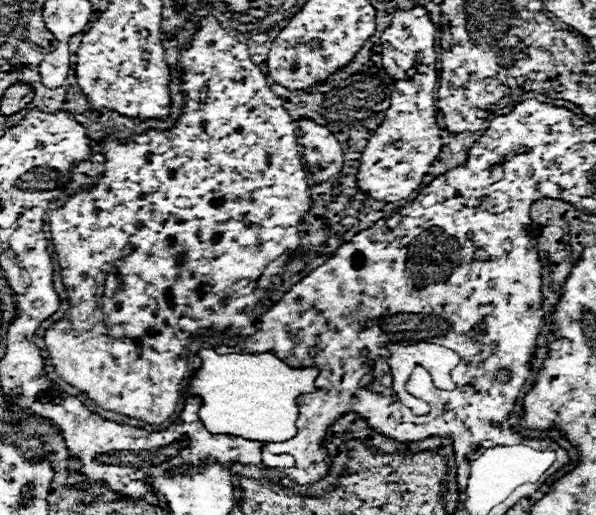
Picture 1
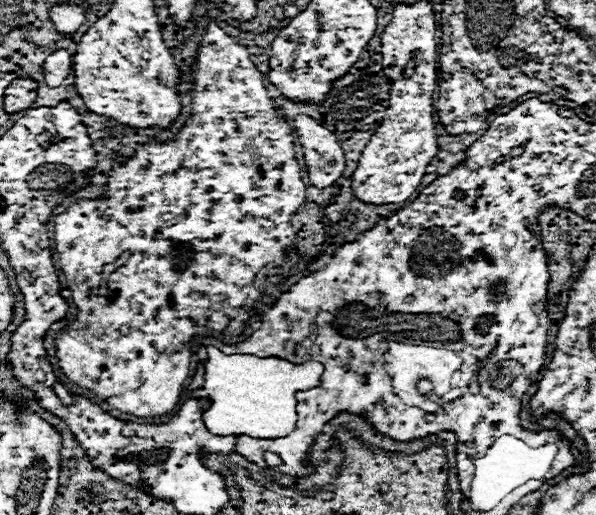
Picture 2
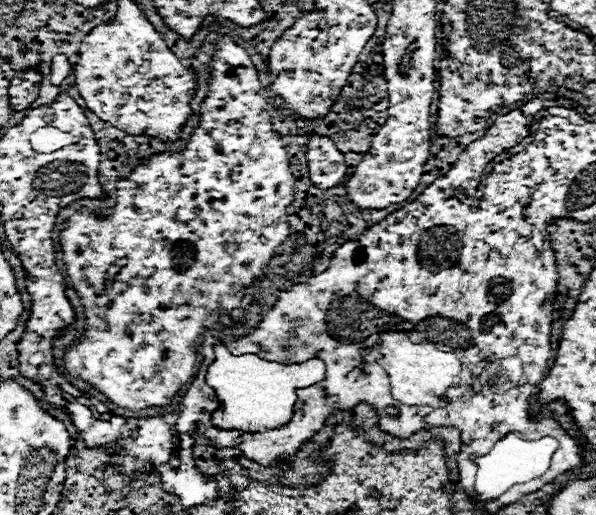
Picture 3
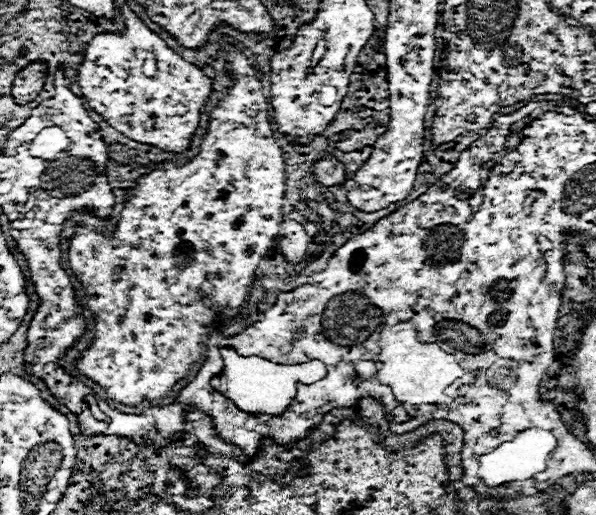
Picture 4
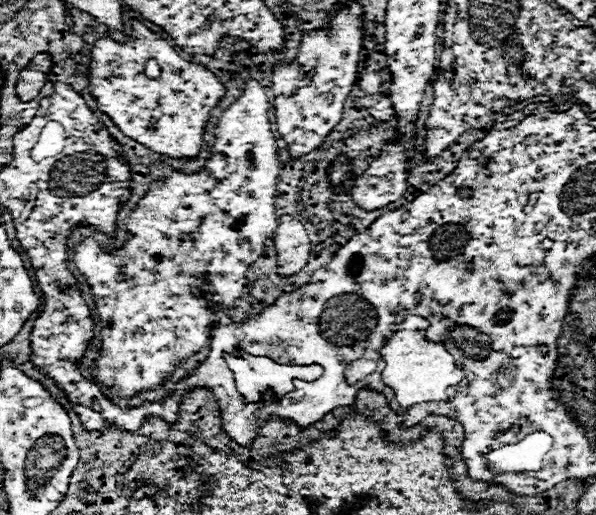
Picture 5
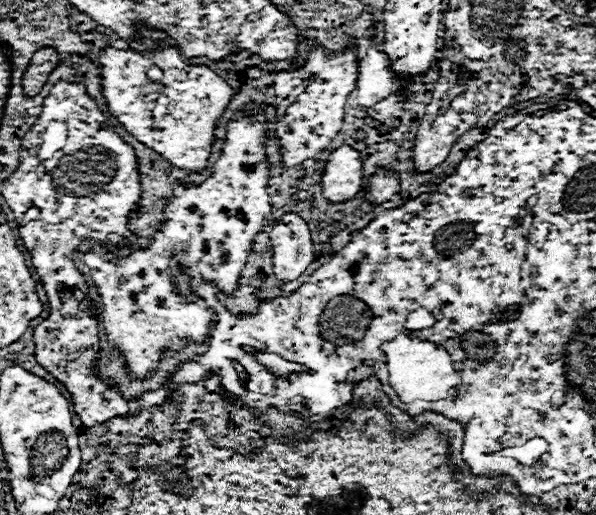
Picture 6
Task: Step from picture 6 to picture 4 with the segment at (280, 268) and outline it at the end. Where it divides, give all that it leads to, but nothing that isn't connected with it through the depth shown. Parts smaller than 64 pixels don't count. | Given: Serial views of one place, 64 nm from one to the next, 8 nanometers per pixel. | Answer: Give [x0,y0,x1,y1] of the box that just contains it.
[278,218,308,262]

